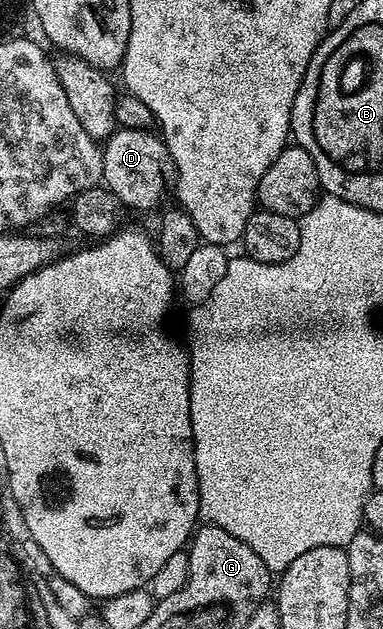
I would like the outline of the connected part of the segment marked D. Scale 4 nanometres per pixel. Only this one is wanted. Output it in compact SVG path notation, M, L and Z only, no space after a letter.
M116 129L102 147L102 185L121 200L128 211L151 210L169 194L169 179L174 175L175 165L158 133L148 130Z

